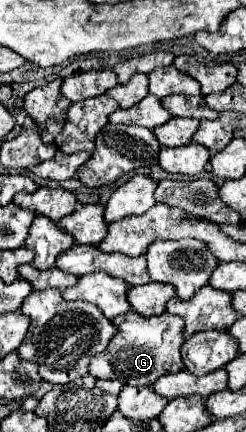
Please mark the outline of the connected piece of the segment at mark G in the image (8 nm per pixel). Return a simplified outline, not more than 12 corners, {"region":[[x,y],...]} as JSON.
{"region":[[113,319],[89,373],[153,385],[183,369],[183,319]]}

